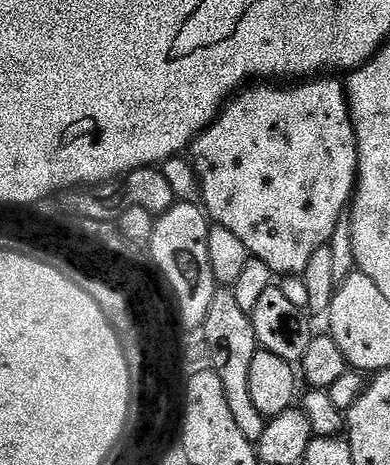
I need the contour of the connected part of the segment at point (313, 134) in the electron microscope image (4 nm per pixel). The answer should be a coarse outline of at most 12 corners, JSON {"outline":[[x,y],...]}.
{"outline":[[338,78],[243,87],[195,138],[201,203],[305,272],[358,178]]}

